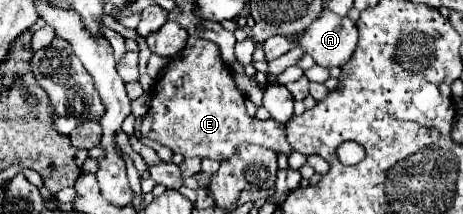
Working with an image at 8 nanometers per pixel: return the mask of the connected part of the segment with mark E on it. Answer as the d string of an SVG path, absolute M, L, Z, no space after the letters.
M196 37L188 39L182 55L176 59L170 59L164 73L158 77L154 91L152 91L152 105L140 125L140 133L144 137L168 147L172 153L180 153L184 157L200 157L200 159L208 157L208 159L216 159L216 161L224 161L226 157L230 157L240 143L262 145L276 153L282 151L286 155L292 151L292 147L286 141L284 125L280 125L276 121L258 121L258 119L248 117L248 113L244 109L244 95L234 83L232 69L222 61L218 45L212 41L206 41L206 39L196 39Z

